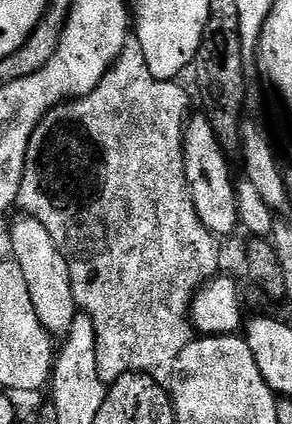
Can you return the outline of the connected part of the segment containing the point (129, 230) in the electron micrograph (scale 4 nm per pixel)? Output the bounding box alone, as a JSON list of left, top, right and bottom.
[17,38,222,382]

